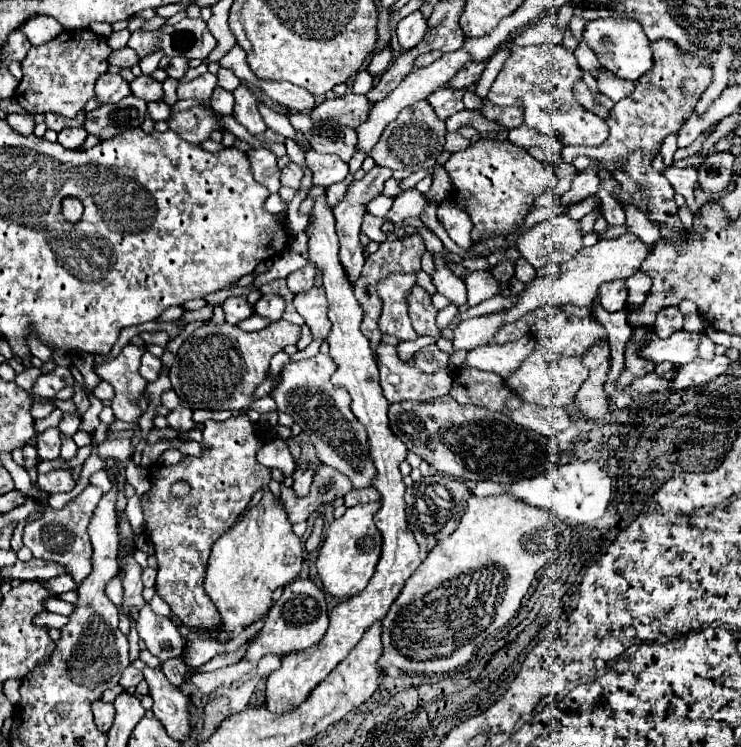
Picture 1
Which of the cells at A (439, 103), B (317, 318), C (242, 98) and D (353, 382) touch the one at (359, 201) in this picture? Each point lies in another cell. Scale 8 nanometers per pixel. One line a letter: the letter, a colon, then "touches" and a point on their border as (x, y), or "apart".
A: apart
B: apart
C: apart
D: touches (339, 248)

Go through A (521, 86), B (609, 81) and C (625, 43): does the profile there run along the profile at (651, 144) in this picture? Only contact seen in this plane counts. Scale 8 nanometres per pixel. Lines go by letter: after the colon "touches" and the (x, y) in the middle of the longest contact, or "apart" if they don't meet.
A: touches (596, 145)
B: touches (627, 95)
C: touches (652, 61)

